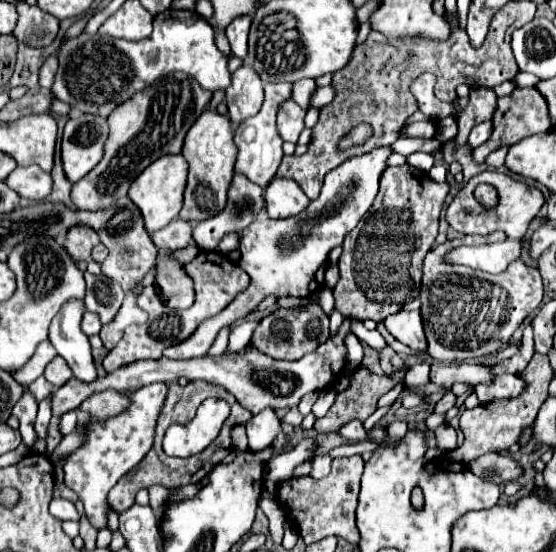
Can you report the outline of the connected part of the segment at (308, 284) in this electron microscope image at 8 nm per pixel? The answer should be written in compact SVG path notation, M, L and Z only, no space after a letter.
M375 148L363 156L353 156L327 172L323 190L317 200L309 202L309 206L291 218L259 218L241 234L241 260L239 266L251 276L251 284L247 290L239 292L225 310L215 314L213 318L201 322L197 330L183 342L167 348L163 356L171 360L189 360L189 358L201 358L215 342L221 328L237 324L249 316L259 302L263 302L267 296L285 298L285 296L311 296L319 288L323 288L325 282L325 268L327 268L327 256L335 246L341 246L347 232L351 232L357 222L367 214L371 208L377 190L379 190L379 178L387 168L387 158L393 154L393 150L387 148Z

